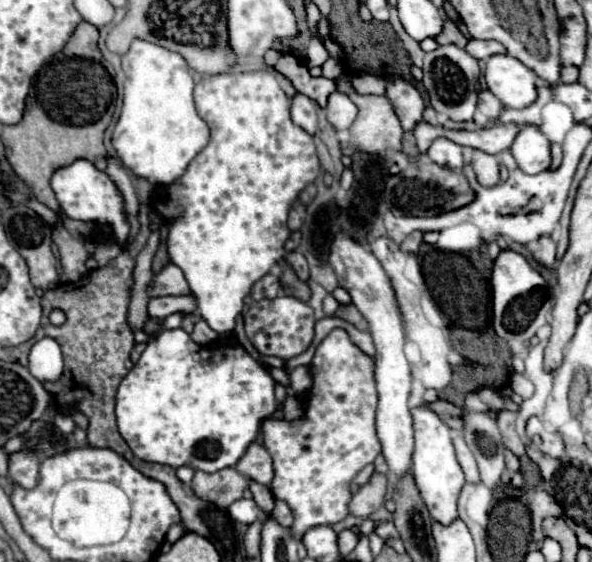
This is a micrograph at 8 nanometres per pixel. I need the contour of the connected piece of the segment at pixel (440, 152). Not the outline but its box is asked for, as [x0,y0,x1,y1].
[427,137,463,167]

